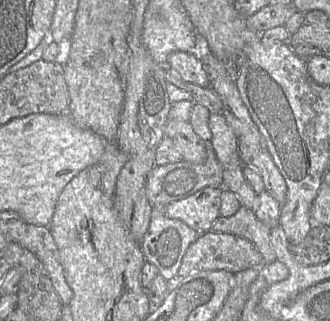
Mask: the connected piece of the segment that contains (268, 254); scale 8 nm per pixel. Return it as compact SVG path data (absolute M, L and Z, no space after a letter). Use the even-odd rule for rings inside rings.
M241 205L232 216L219 216L211 230L238 235L249 240L261 253L263 264L269 264L277 260L270 239L271 229L256 217L252 209L244 205Z

